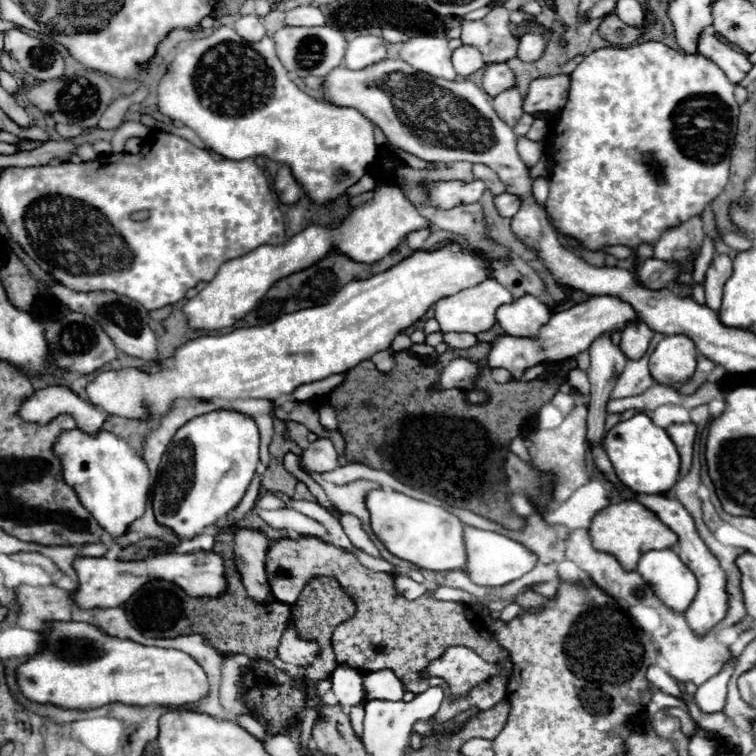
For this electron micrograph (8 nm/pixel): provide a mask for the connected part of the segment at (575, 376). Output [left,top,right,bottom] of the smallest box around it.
[568,369,590,395]

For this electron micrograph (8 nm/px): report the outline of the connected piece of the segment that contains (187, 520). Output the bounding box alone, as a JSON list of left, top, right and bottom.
[152,409,260,539]

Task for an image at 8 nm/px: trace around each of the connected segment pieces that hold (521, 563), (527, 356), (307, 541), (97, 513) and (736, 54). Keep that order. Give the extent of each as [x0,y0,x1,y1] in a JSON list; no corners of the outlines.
[[464,527,536,587],[487,295,638,381],[266,535,506,721],[56,429,150,537],[698,27,754,83]]

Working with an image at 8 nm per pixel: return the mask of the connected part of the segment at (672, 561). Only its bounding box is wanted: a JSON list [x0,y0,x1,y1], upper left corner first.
[636,549,698,613]

